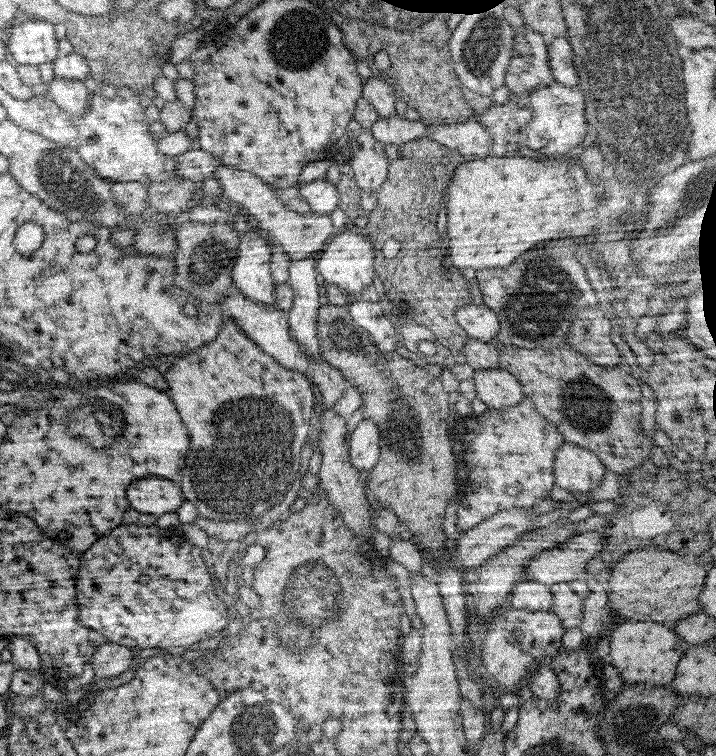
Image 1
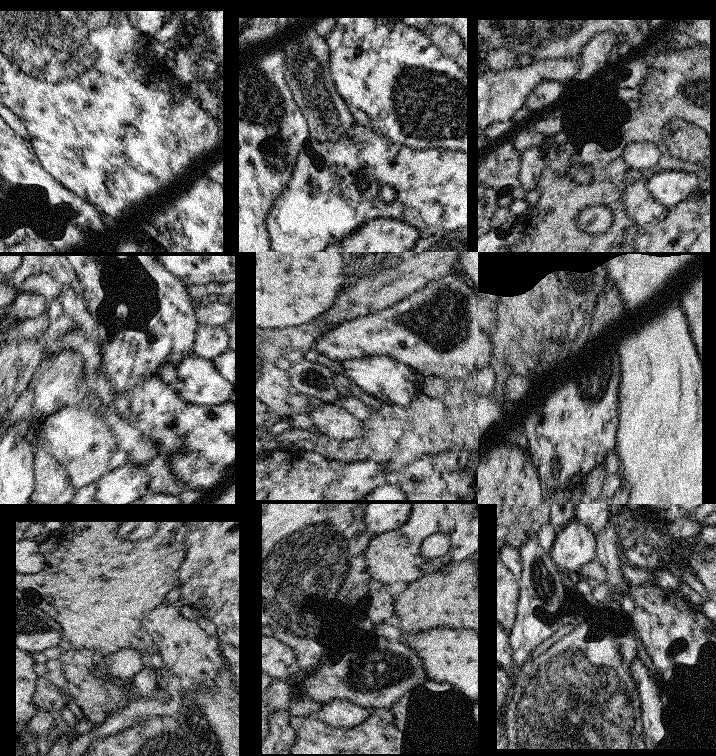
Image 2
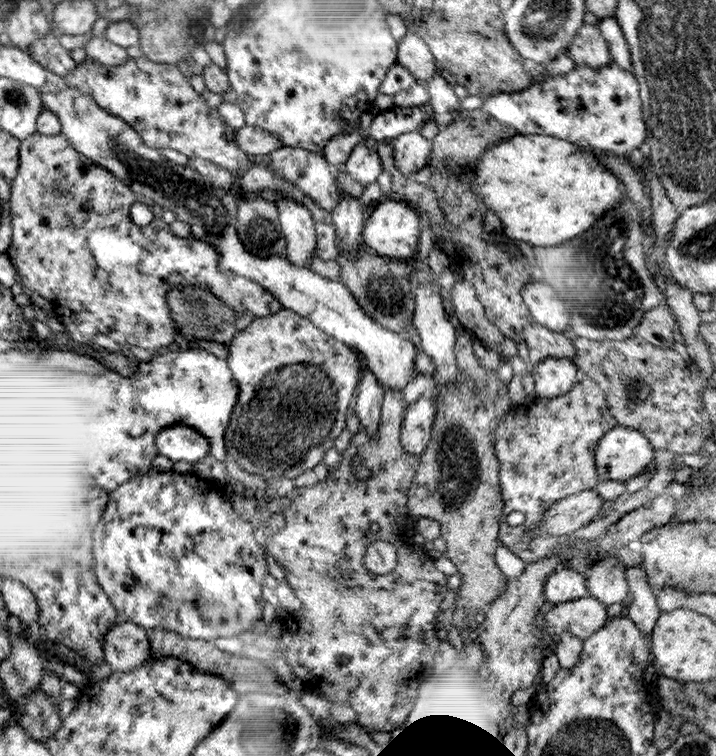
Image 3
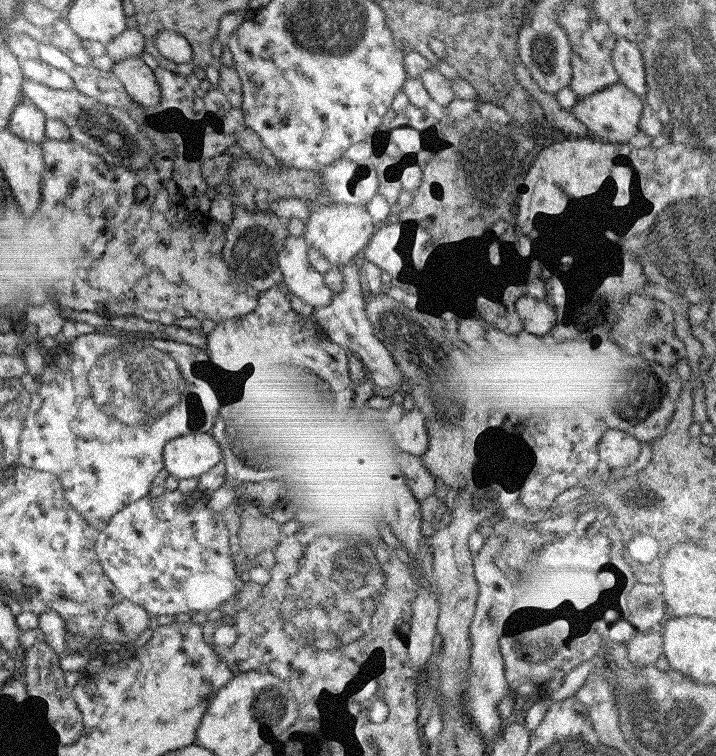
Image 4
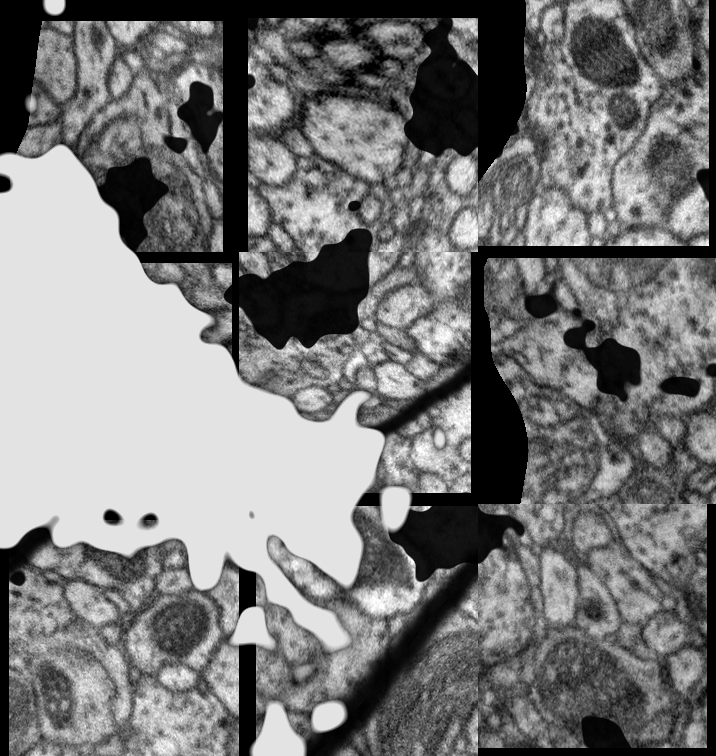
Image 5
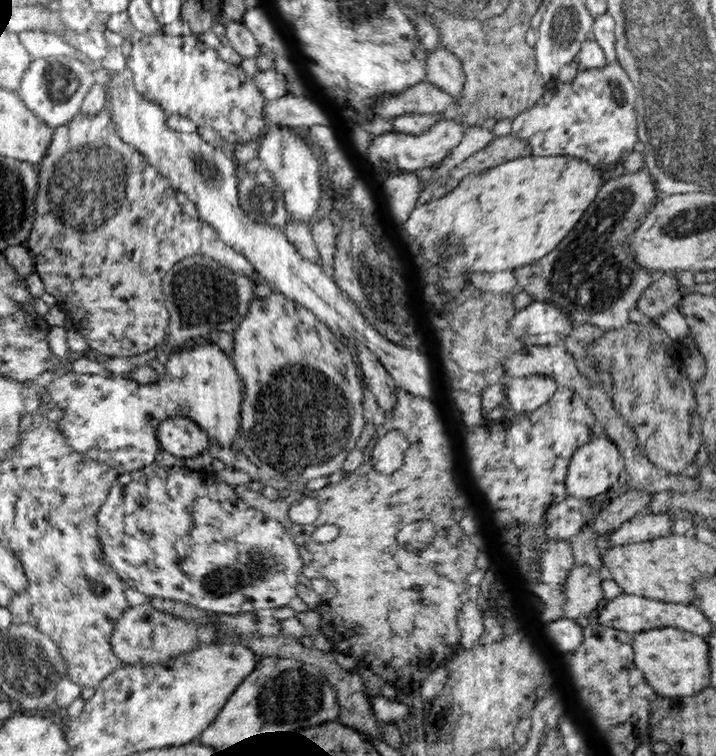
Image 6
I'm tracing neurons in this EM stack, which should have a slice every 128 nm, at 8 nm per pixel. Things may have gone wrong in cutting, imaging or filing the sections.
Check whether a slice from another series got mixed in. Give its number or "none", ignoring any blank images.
none

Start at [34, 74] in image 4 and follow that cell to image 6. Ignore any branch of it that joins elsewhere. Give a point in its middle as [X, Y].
[38, 45]

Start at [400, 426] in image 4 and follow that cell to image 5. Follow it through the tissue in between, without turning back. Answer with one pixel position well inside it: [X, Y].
[309, 400]

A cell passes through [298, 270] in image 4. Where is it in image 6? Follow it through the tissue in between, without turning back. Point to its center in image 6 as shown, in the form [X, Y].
[286, 160]

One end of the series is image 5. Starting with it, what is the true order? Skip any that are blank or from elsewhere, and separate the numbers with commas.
5, 2, 6, 3, 1, 4

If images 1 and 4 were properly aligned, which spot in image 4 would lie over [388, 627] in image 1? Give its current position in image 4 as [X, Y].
[415, 609]

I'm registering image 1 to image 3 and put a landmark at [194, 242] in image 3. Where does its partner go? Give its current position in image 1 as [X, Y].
[129, 267]

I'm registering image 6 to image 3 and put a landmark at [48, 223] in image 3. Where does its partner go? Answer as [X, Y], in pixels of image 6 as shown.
[77, 221]

